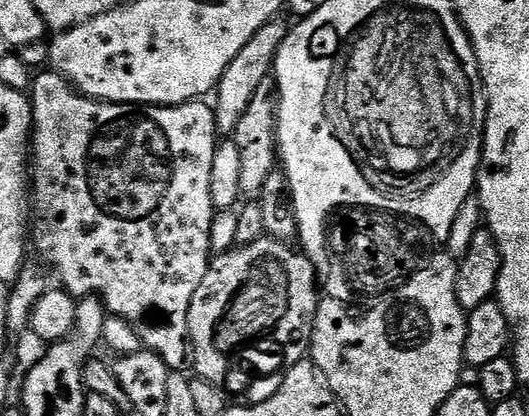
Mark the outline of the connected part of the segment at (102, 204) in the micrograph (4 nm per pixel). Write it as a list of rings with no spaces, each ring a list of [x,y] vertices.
[[[46,68],[41,72],[35,73],[32,78],[32,85],[28,91],[30,105],[34,111],[34,124],[32,127],[32,246],[38,249],[38,254],[58,273],[61,289],[75,299],[81,300],[88,297],[102,299],[102,305],[115,318],[123,318],[128,324],[132,324],[132,328],[136,332],[136,336],[140,336],[143,347],[152,352],[156,352],[156,356],[160,356],[160,360],[164,360],[164,364],[171,372],[178,372],[183,369],[182,365],[188,362],[188,355],[191,353],[190,329],[188,328],[188,312],[192,304],[192,296],[196,296],[196,288],[200,288],[200,284],[204,280],[204,276],[210,271],[210,263],[212,261],[212,251],[210,248],[210,237],[212,236],[212,220],[216,213],[212,204],[212,160],[216,156],[216,148],[220,141],[218,125],[216,124],[216,116],[214,115],[215,107],[209,106],[209,101],[199,100],[197,102],[185,102],[179,106],[127,106],[120,102],[100,102],[96,98],[87,98],[78,93],[61,74],[53,69]]]

